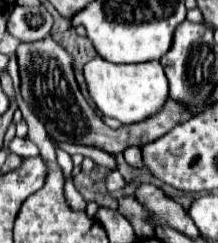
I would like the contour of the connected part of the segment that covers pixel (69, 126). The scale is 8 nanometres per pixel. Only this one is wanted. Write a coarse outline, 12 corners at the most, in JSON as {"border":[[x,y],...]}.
{"border":[[51,37],[17,47],[21,95],[57,141],[117,155],[193,117],[169,97],[111,129]]}

